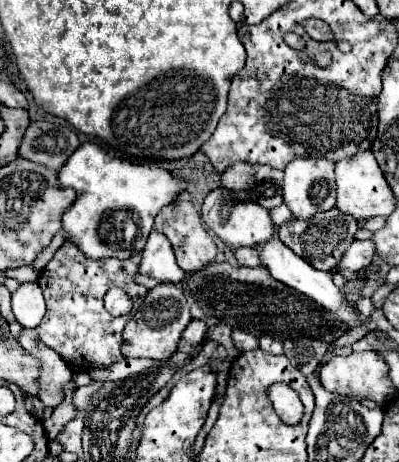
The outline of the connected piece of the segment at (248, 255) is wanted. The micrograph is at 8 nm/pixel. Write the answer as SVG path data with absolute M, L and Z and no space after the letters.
M235 249L235 257L239 261L239 265L247 265L247 267L259 267L261 259L259 259L259 251L253 249Z

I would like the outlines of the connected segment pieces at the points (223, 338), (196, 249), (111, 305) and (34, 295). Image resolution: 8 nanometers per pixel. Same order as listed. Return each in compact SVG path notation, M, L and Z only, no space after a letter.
M219 325L219 327L209 329L207 337L213 339L213 341L217 341L217 343L221 343L221 345L229 351L229 357L231 357L231 359L239 357L239 349L235 347L235 343L233 343L233 339L231 339L231 329L229 329L227 325Z
M175 199L173 203L165 205L157 217L155 217L155 229L159 233L165 233L165 237L169 239L169 243L173 245L173 251L175 251L175 259L177 259L177 265L191 273L191 271L197 271L197 269L203 269L207 263L215 261L215 255L217 255L217 245L215 245L215 239L205 231L203 227L203 221L201 221L201 215L197 213L195 205L191 201L181 201L181 199Z
M113 287L104 296L104 306L113 317L121 317L121 315L127 315L131 311L133 303L123 289Z
M31 281L19 283L17 291L11 295L11 305L15 319L23 327L37 327L45 315L45 303L39 303L39 285Z

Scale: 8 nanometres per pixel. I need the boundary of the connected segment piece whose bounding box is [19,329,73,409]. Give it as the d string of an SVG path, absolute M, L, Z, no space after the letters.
M23 329L19 337L21 347L39 361L39 393L37 397L45 407L57 407L65 399L65 385L71 381L73 371L49 347L37 341L35 329Z

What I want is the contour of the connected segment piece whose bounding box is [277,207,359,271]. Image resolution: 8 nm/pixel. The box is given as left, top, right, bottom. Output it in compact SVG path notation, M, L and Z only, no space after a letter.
M333 207L327 213L319 213L317 217L309 219L309 221L291 219L289 223L279 227L277 235L281 237L281 241L285 241L285 245L293 253L303 257L309 265L313 265L319 271L331 271L333 265L337 265L337 257L341 257L341 253L345 253L347 245L355 241L353 237L355 237L357 229L359 229L359 225L353 217L341 213L337 207Z

